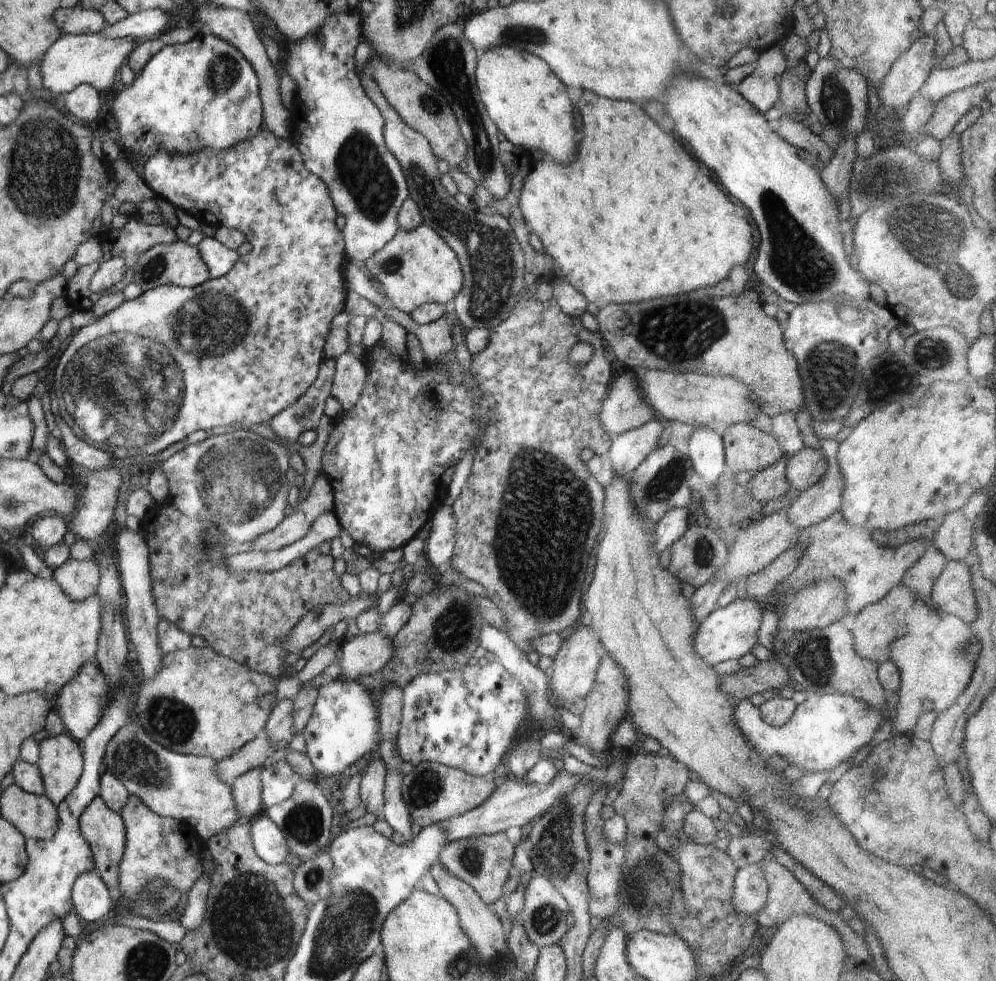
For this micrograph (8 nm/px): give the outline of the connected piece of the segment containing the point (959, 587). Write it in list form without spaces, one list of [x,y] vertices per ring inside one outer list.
[[[947,561],[928,601],[941,615],[956,615],[966,624],[976,622],[978,604],[970,567],[964,561]]]

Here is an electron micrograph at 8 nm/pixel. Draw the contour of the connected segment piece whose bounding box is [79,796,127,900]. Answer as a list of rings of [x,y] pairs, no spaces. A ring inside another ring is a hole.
[[[99,796],[87,806],[86,812],[79,818],[79,829],[83,837],[91,846],[95,856],[95,870],[100,878],[110,888],[111,898],[118,900],[121,895],[119,888],[119,866],[122,864],[123,854],[126,852],[127,833],[123,822],[123,816],[108,808],[107,803]]]

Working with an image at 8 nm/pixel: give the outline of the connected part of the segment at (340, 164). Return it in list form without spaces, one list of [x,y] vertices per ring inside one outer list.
[[[356,9],[326,18],[318,34],[293,43],[288,54],[283,56],[282,68],[298,86],[297,107],[291,111],[292,141],[301,152],[304,166],[324,182],[337,214],[344,216],[346,220],[343,241],[349,248],[350,258],[366,261],[388,244],[398,232],[398,213],[409,197],[409,192],[400,163],[386,146],[383,136],[384,118],[364,92],[355,70],[355,50],[363,36],[362,17],[363,14]]]

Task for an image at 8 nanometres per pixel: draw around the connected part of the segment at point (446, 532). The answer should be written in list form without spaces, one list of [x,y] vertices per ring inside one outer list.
[[[440,506],[430,518],[432,530],[425,542],[425,552],[432,566],[449,567],[455,546],[455,519],[451,506]]]

